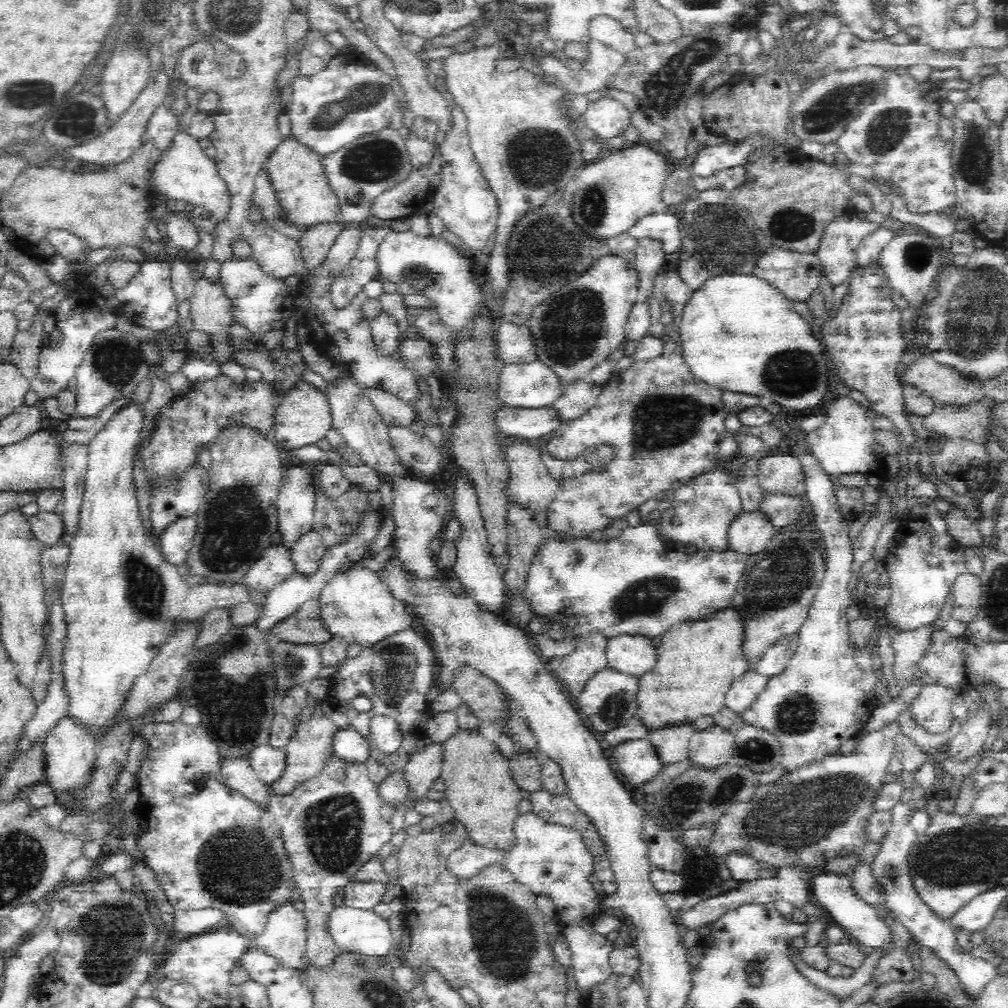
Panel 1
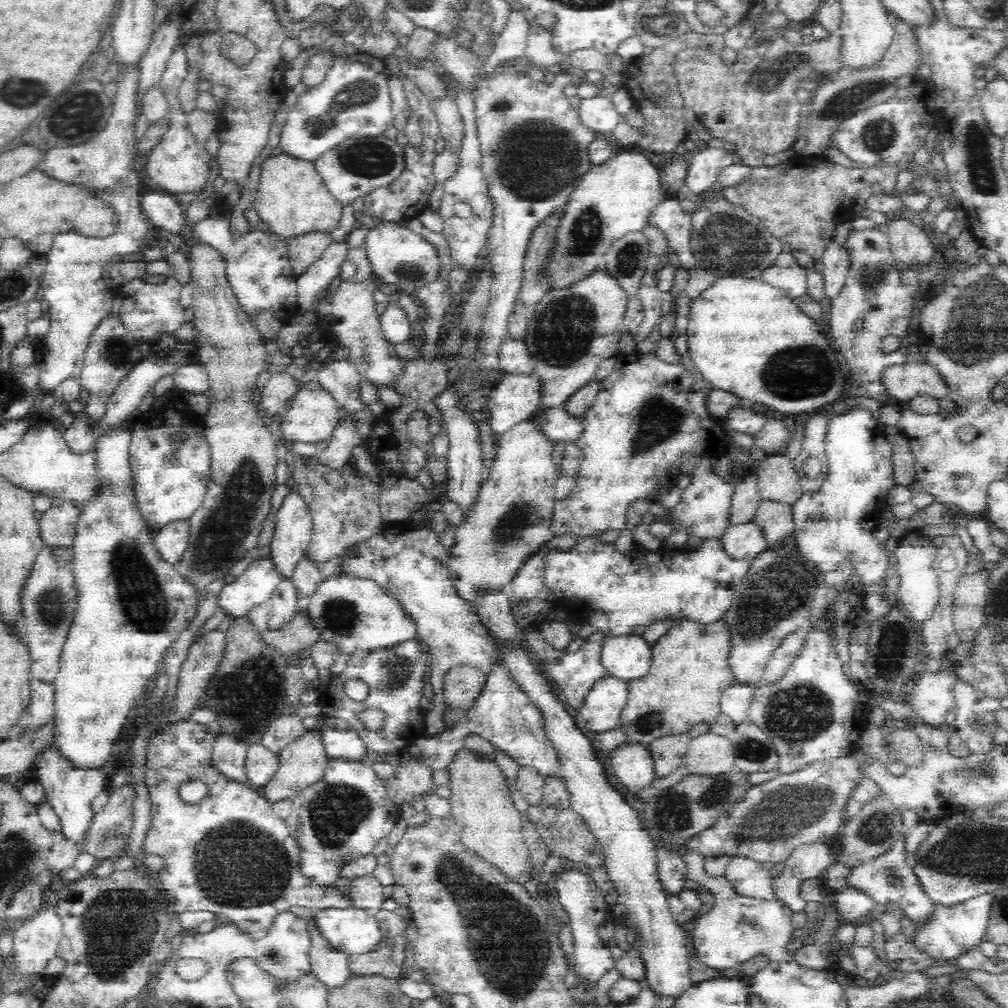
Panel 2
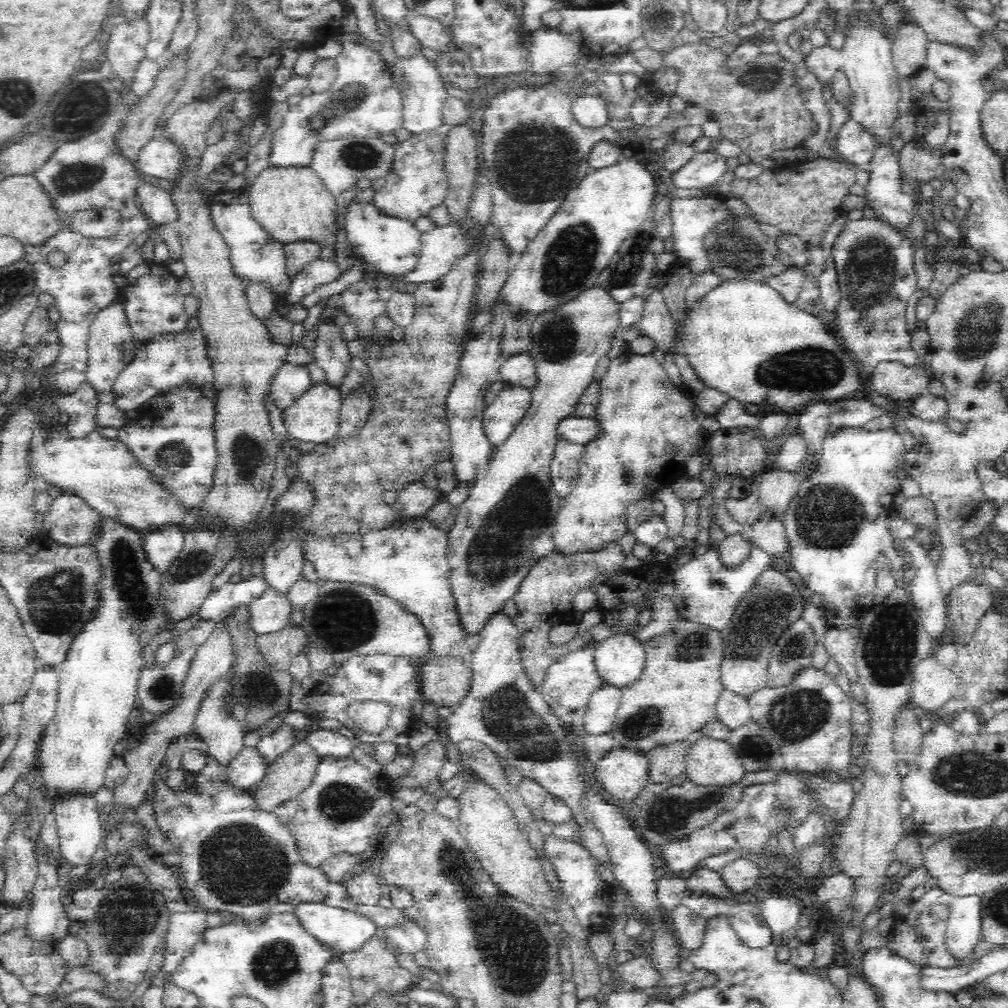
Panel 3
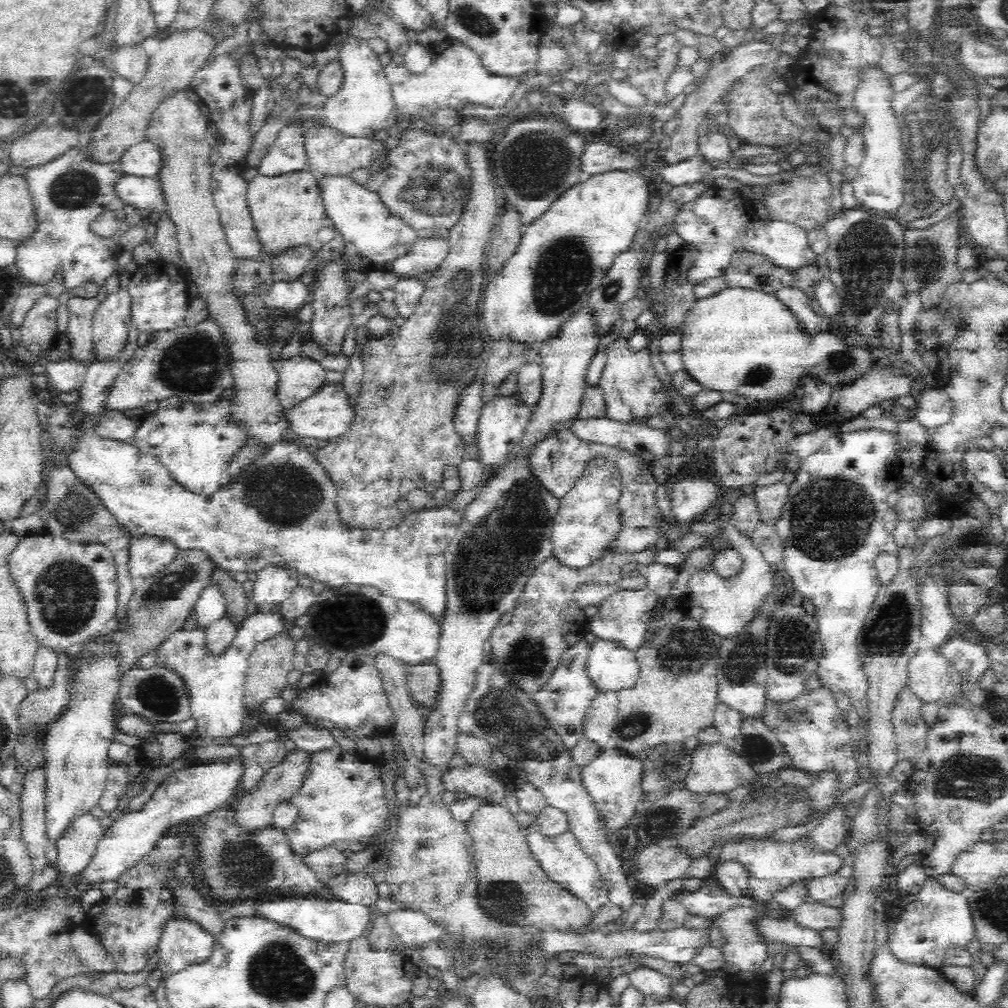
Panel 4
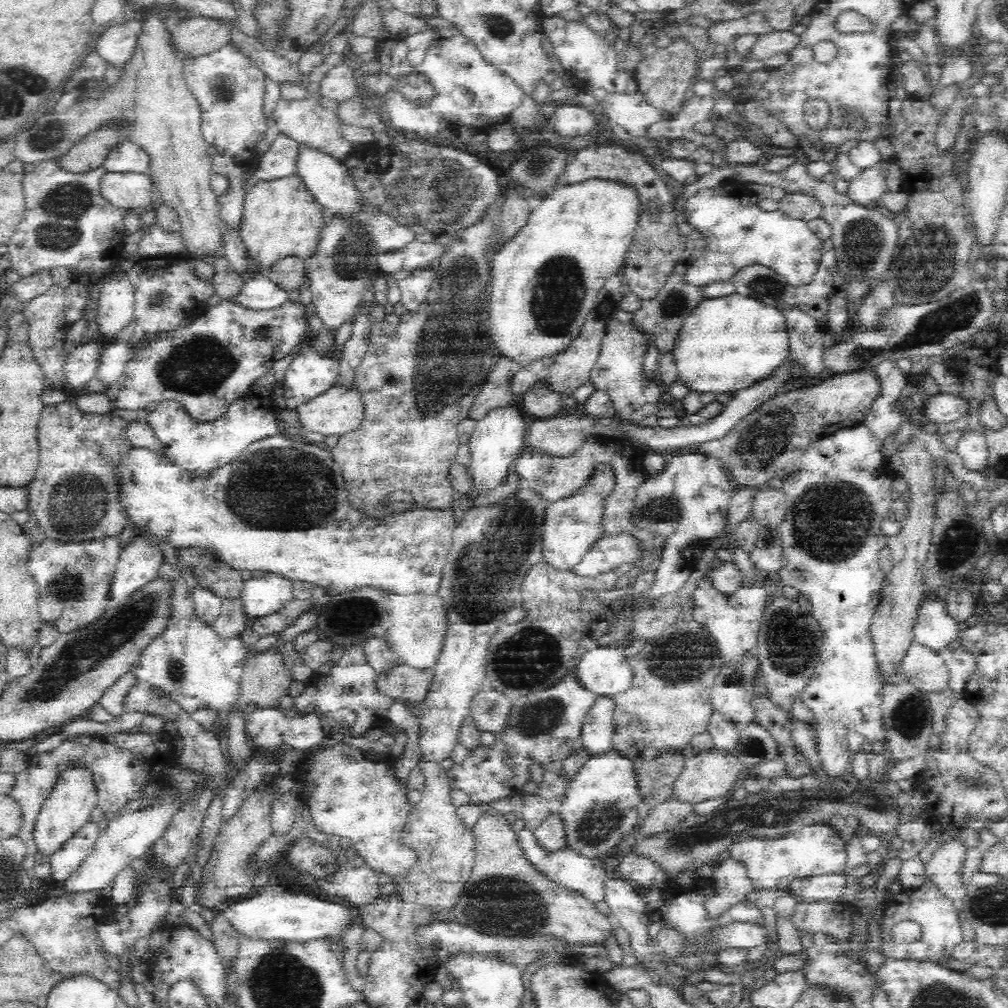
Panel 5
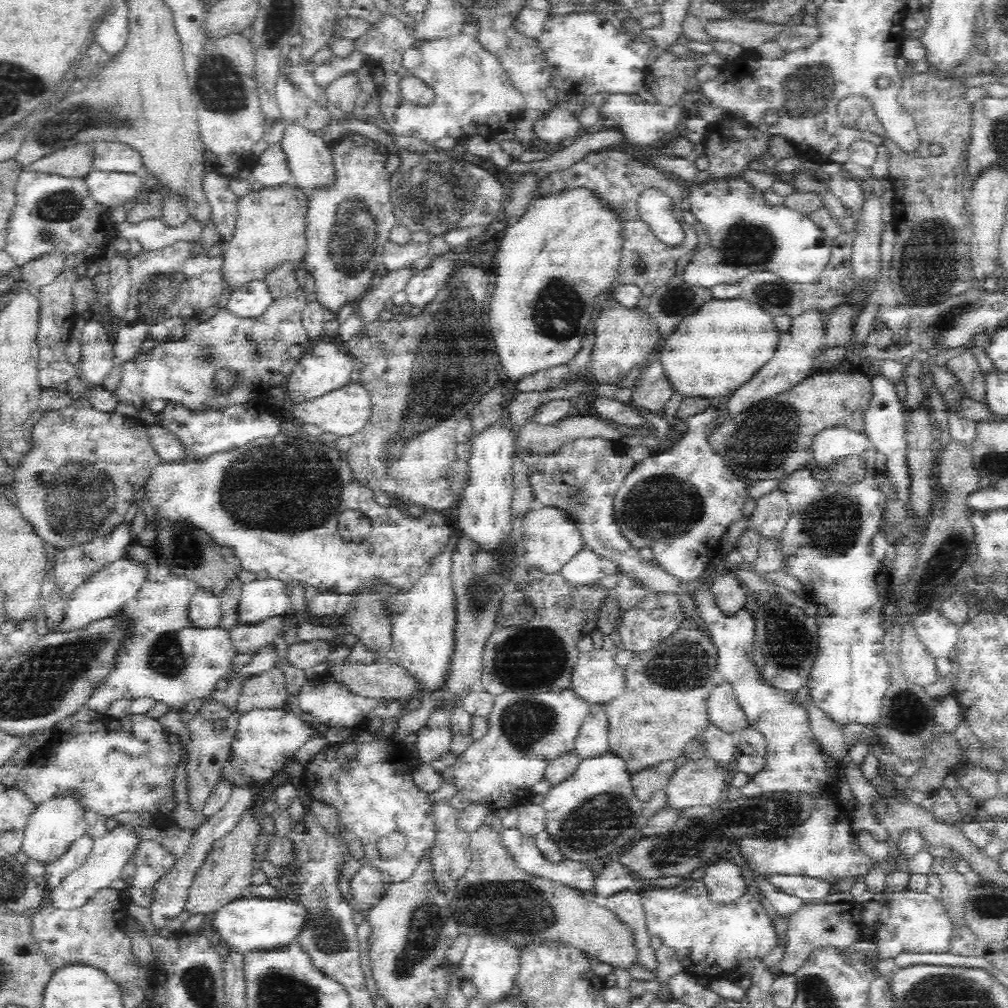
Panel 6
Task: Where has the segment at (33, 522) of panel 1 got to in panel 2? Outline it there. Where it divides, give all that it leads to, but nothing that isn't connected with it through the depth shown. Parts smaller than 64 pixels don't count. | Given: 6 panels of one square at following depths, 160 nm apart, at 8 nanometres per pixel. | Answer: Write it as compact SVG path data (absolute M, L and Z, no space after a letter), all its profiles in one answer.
M69 500L53 504L43 512L38 524L44 545L54 548L72 547L81 515L81 505Z

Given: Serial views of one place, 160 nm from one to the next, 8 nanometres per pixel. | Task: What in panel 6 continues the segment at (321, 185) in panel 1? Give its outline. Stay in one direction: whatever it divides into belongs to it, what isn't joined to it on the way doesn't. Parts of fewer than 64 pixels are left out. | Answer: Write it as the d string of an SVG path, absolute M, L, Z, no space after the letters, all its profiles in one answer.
M282 184L278 187L258 187L256 190L242 196L237 204L237 217L234 234L225 243L222 257L222 282L224 291L230 293L244 287L252 281L265 281L266 276L273 272L280 264L297 263L301 265L305 257L306 242L306 211L307 196L298 186Z

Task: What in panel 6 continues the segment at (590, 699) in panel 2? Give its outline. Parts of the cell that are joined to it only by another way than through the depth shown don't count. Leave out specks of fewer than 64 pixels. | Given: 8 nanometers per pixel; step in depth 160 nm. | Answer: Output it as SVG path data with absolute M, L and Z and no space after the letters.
M590 705L576 736L573 752L582 760L609 754L608 731L605 705Z

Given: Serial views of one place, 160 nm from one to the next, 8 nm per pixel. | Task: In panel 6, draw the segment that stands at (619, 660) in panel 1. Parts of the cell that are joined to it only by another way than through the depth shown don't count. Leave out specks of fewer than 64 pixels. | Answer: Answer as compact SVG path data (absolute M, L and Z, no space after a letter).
M600 648L581 652L571 672L569 689L590 705L605 705L622 694L623 672L614 662L612 650Z

